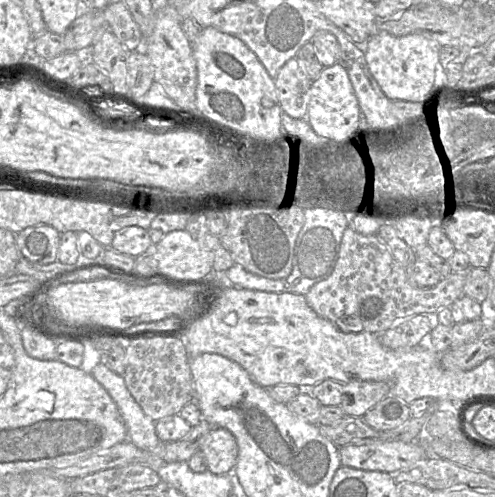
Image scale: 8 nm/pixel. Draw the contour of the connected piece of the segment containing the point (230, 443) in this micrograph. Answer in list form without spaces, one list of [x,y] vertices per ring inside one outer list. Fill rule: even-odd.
[[[213,427],[203,439],[198,450],[204,455],[207,469],[213,474],[229,474],[237,463],[236,439],[225,428]]]

